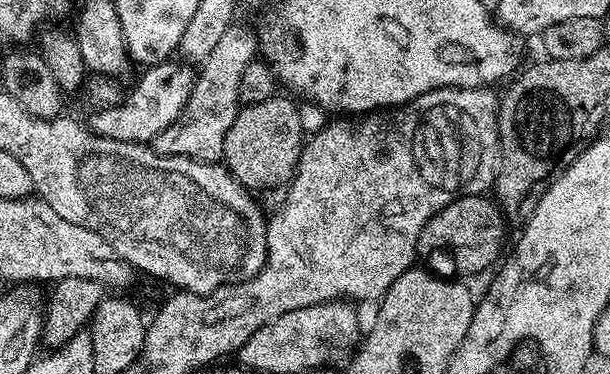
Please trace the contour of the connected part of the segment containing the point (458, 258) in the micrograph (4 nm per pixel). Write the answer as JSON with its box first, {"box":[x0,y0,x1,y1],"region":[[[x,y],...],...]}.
{"box":[419,195,506,277],"region":[[[487,195],[459,196],[428,219],[420,231],[419,247],[441,248],[442,251],[449,252],[452,255],[452,264],[461,272],[461,277],[476,276],[501,259],[500,247],[504,244],[504,227],[506,221],[503,212]]]}

